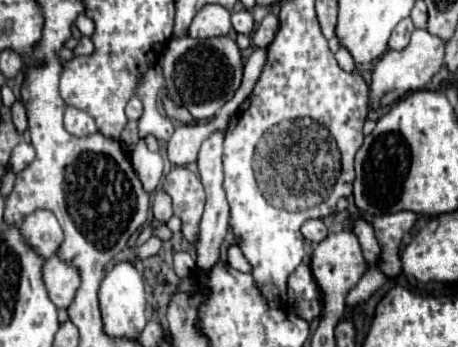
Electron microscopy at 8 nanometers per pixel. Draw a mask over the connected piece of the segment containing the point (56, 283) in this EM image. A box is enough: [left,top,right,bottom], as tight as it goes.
[44,255,80,309]

